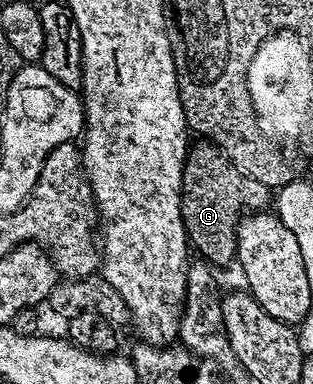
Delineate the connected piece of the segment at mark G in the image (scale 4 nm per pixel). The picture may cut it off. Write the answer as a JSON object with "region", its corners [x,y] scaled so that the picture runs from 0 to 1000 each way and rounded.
{"region":[[[639,365],[604,388],[588,414],[588,456],[575,492],[575,549],[588,599],[617,654],[681,695],[716,693],[754,669],[754,581],[760,563],[859,544],[875,505],[859,484],[780,453],[661,365]]]}

